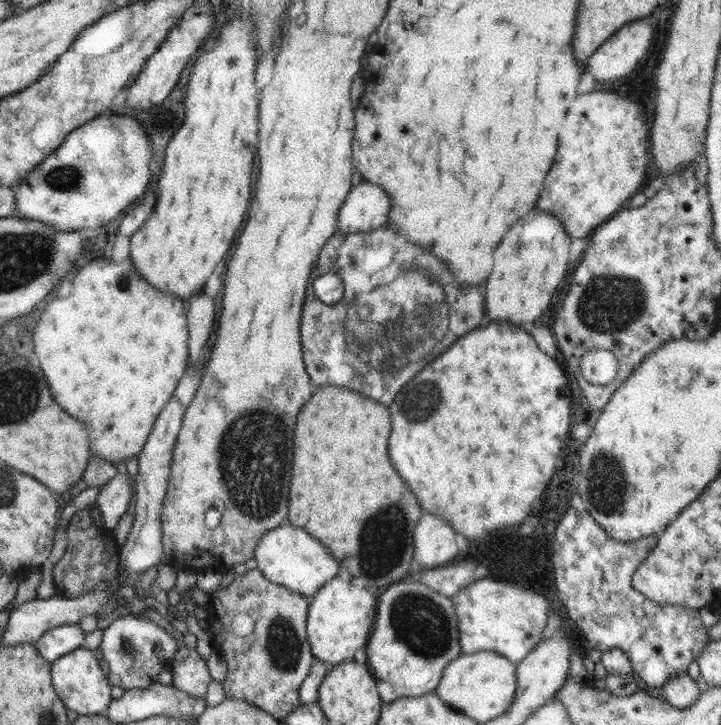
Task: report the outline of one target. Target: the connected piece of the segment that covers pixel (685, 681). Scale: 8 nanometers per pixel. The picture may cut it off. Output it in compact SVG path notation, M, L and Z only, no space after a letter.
M687 670L670 677L659 693L667 702L678 709L686 709L694 705L701 694L697 682L688 675Z

